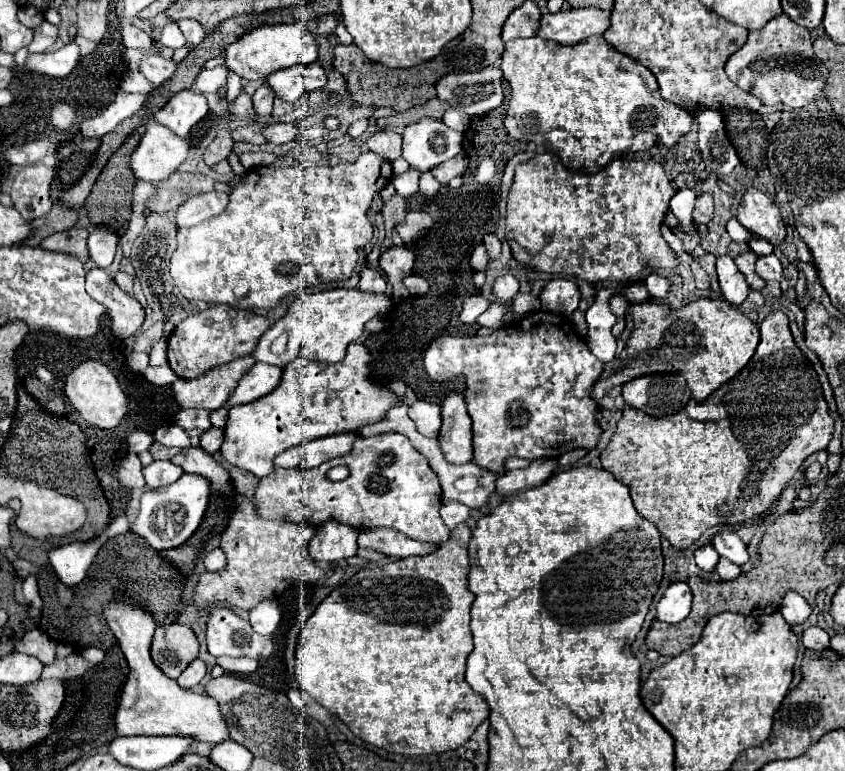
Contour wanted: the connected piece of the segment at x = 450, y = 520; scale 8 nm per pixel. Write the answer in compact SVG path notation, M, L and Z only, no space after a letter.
M443 500L443 506L441 506L441 518L443 522L453 530L457 524L465 522L469 518L469 506L461 504L461 502L455 502L455 500Z

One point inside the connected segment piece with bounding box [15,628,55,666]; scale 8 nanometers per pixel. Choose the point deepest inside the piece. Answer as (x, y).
(35, 643)

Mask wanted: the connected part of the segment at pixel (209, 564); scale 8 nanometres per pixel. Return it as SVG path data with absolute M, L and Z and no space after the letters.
M213 550L213 552L209 552L209 554L205 556L203 564L205 564L205 568L207 568L207 570L211 570L211 572L223 570L223 568L225 568L225 566L223 566L223 564L225 564L225 554L223 554L223 552Z

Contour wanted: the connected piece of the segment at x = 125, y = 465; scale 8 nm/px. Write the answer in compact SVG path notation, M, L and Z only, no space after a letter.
M127 454L125 458L121 458L117 478L127 488L145 486L145 480L143 480L143 474L141 474L141 462L139 462L137 454Z

